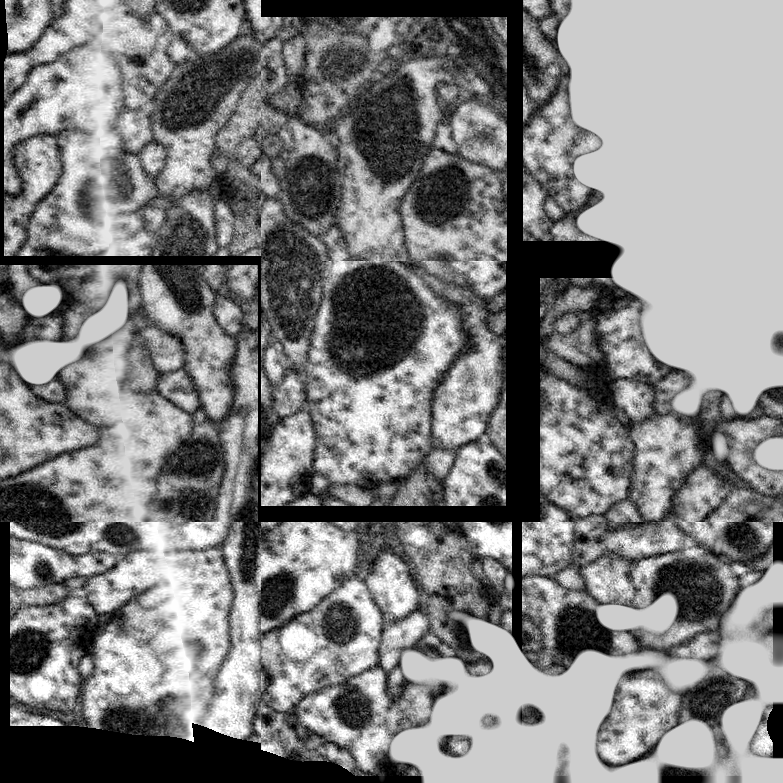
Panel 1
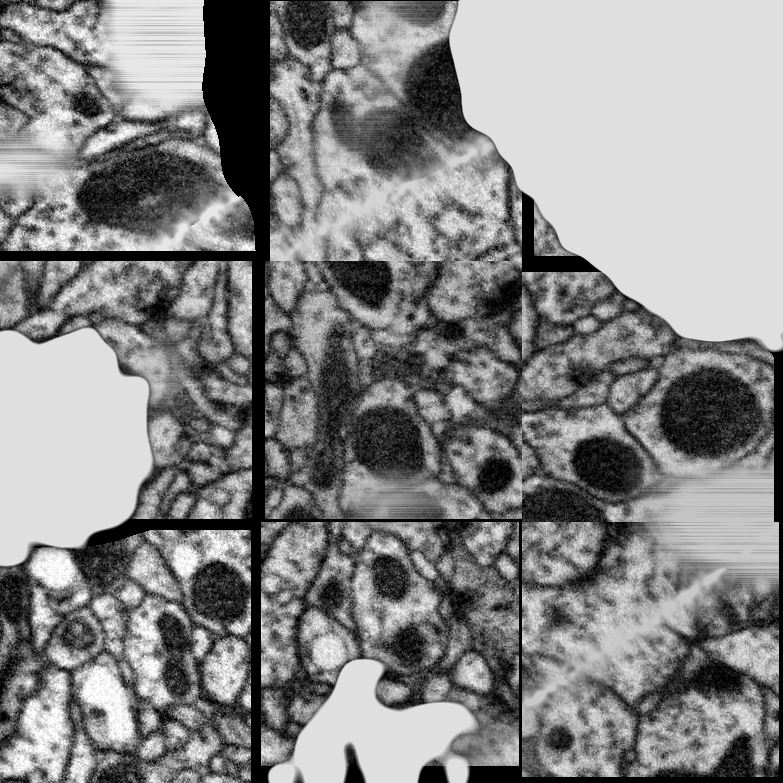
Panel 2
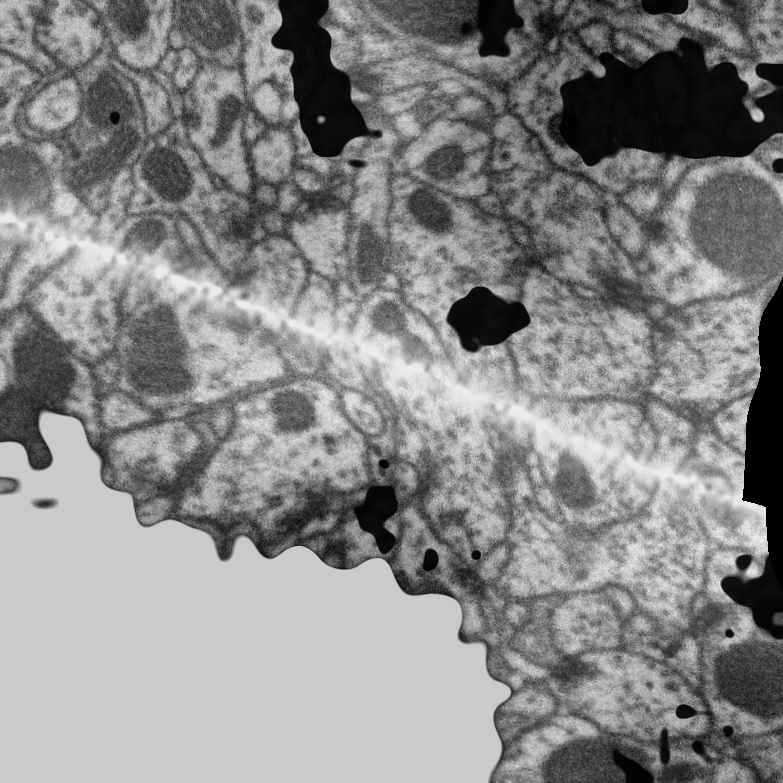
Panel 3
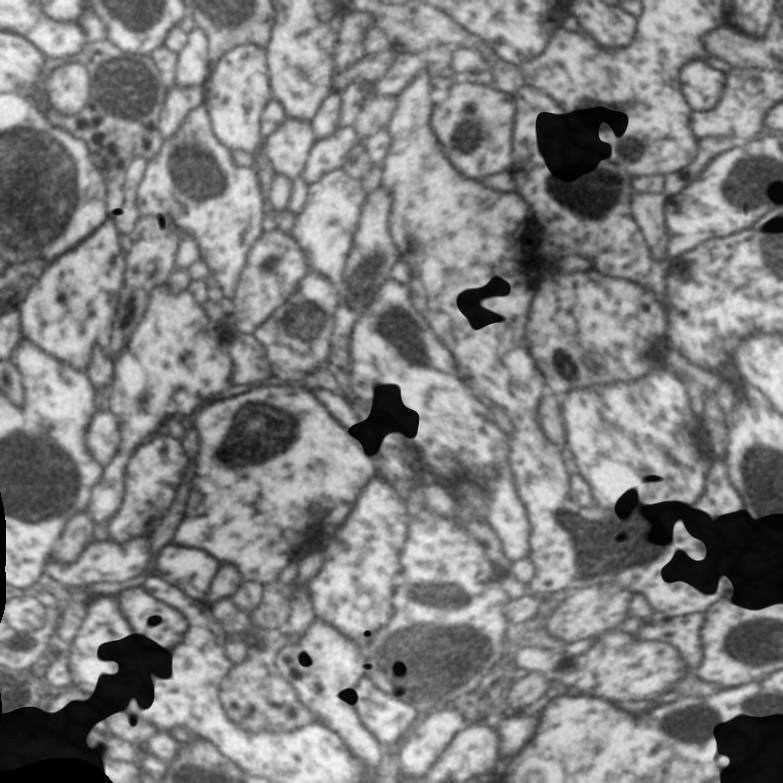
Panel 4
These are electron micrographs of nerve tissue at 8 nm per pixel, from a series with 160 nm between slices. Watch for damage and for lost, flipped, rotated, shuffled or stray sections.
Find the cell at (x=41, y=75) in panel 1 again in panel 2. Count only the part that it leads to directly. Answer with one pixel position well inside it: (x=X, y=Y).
(x=38, y=753)

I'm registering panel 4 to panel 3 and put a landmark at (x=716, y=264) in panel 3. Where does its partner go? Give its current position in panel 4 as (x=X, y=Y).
(x=720, y=209)

